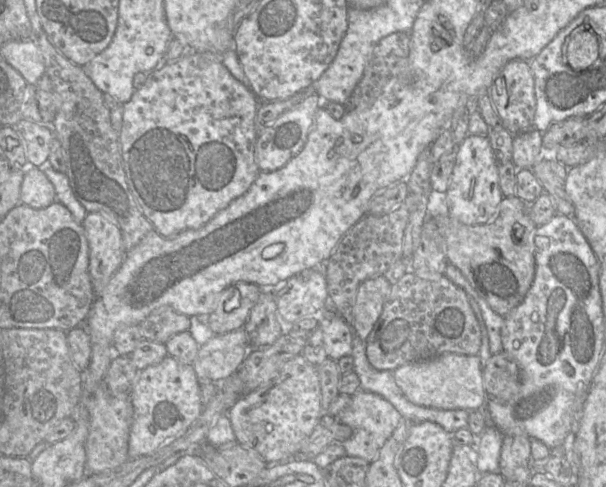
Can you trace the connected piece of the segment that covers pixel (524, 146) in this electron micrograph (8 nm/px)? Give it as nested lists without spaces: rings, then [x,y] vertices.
[[[534,128],[514,135],[512,162],[517,169],[532,169],[544,154],[543,134]]]

